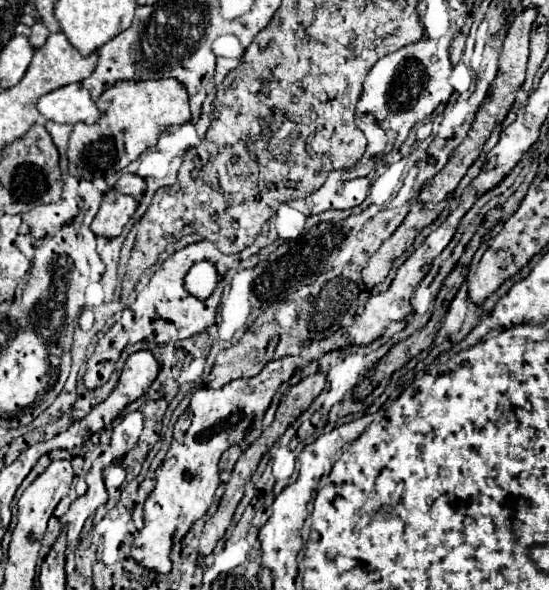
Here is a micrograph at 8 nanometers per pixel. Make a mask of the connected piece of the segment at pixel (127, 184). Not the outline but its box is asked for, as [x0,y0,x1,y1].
[114,174,146,196]

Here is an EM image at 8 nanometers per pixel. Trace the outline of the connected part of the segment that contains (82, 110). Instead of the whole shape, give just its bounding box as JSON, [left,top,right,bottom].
[36,82,100,124]

